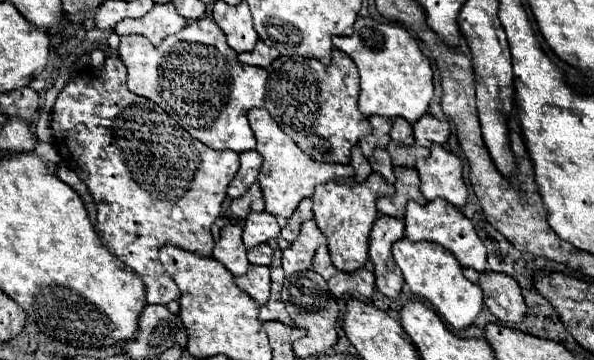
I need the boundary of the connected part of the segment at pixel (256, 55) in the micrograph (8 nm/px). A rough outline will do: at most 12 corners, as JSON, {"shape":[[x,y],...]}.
{"shape":[[257,41],[239,61],[267,69],[277,57],[275,47]]}

